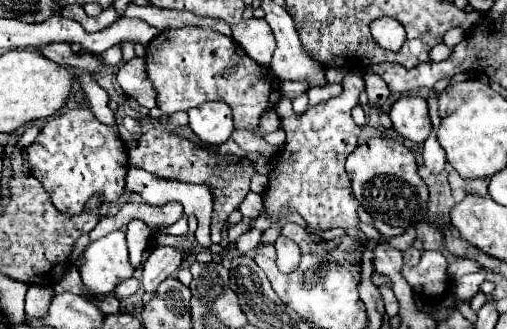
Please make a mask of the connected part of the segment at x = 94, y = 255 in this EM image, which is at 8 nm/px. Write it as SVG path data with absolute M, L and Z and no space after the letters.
M126 228L114 230L108 236L94 240L86 246L80 264L80 276L84 286L96 294L112 294L114 286L134 274L128 262Z

